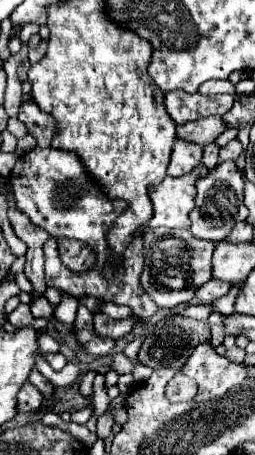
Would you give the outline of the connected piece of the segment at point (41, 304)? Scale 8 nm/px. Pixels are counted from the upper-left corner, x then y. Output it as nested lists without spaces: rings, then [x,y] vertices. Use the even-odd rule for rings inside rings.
[[[45,296],[37,298],[37,300],[31,304],[31,312],[33,312],[35,318],[51,318],[53,310],[55,310],[55,308],[51,308],[51,304],[47,302]]]

